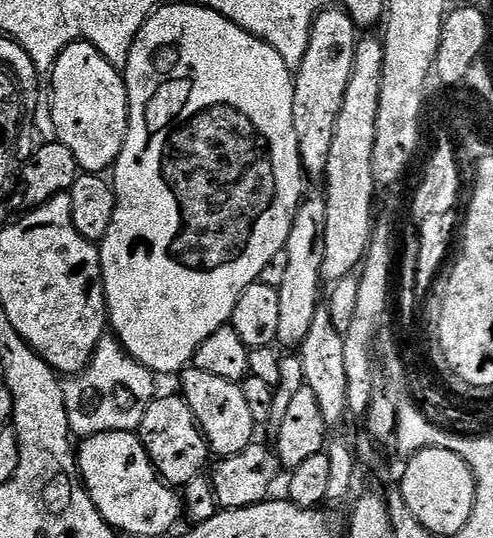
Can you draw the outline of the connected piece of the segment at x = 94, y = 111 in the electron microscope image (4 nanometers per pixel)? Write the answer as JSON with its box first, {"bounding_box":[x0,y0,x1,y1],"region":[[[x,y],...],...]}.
{"bounding_box":[48,42,130,174],"region":[[[74,42],[60,52],[48,81],[48,118],[54,124],[54,138],[76,156],[79,171],[87,174],[109,171],[124,148],[126,129],[130,127],[126,79],[119,67],[109,62],[90,42]]]}

